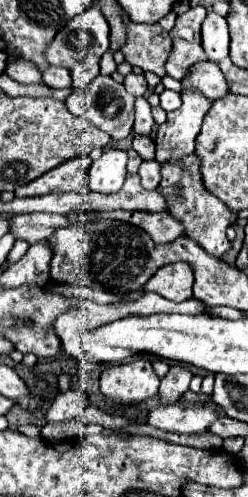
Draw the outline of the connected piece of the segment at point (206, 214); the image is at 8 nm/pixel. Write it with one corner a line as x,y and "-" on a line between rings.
189,155
181,161
171,161
163,165
161,169
161,185
157,191
165,195
165,201
169,203
169,215
181,221
185,227
185,235
189,239
195,239
209,255
223,259
223,255
231,249
231,241
227,239
227,227
231,225
231,213
227,207
221,207
221,201
217,197
205,197
205,187
199,173
199,159
195,155

